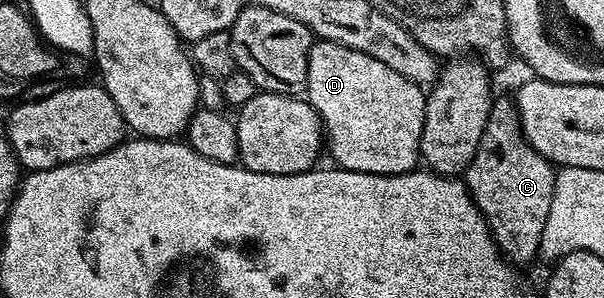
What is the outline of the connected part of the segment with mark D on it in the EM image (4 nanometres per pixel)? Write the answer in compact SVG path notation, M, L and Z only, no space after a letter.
M318 40L309 52L304 92L313 110L321 117L327 153L337 160L334 162L340 168L360 173L378 173L384 177L396 173L412 173L418 168L427 96L422 86L411 83L411 79L403 79L399 71L391 71L387 63L379 63L379 59L363 55L363 51L351 51L351 47Z

